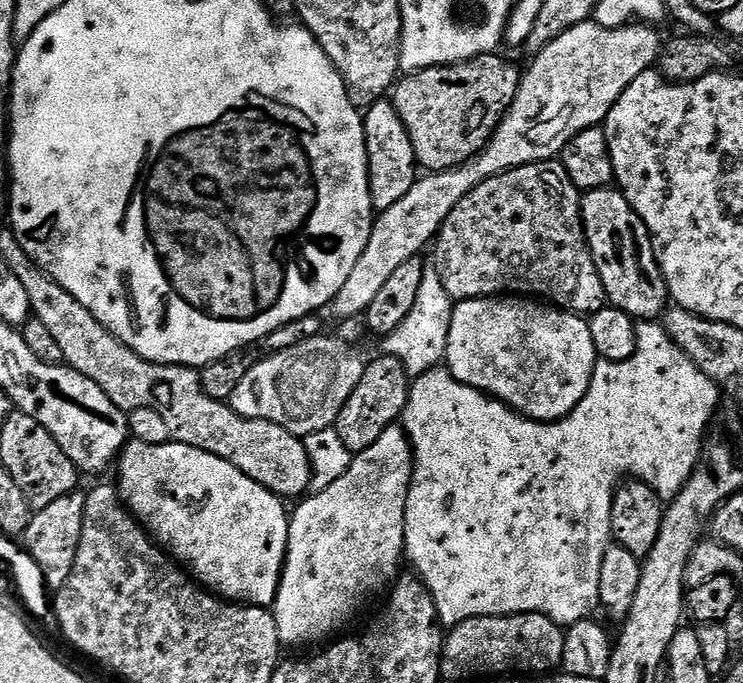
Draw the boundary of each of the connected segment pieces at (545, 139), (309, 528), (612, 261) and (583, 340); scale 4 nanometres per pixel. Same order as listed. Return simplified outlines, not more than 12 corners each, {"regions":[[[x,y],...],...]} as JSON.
{"regions":[[[655,27],[566,30],[477,156],[421,175],[327,319],[364,316],[474,186],[555,160],[659,61]],[[393,426],[297,503],[281,645],[331,641],[406,556]],[[619,190],[580,209],[607,303],[663,317],[668,287],[642,218]],[[519,294],[453,307],[448,371],[527,419],[582,402],[589,321]]]}

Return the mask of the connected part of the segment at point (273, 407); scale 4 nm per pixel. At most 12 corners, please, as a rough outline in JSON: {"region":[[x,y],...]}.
{"region":[[335,334],[257,359],[231,406],[301,438],[335,425],[366,356]]}

